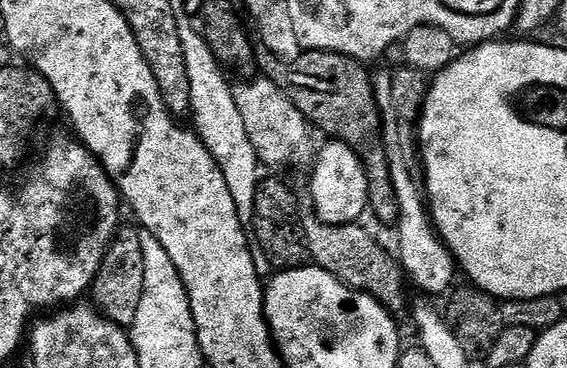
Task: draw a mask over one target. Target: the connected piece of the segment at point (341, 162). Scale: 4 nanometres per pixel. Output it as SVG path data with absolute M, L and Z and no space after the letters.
M325 140L319 146L312 173L312 209L315 220L323 225L351 225L361 220L368 204L368 180L360 156L346 143Z

